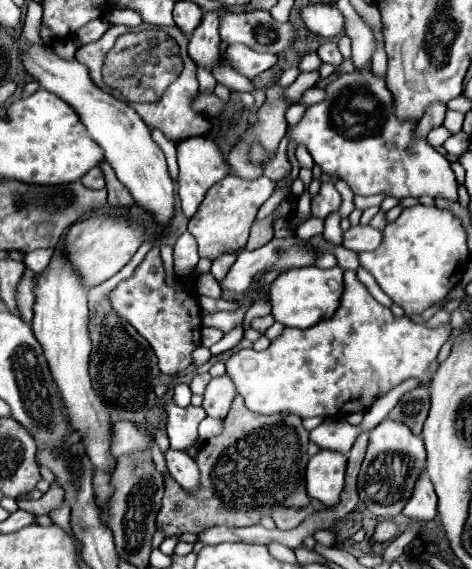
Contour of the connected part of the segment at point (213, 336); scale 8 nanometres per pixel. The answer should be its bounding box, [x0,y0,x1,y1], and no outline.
[202,328,222,348]

